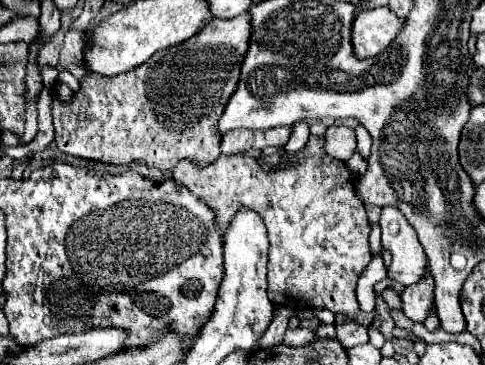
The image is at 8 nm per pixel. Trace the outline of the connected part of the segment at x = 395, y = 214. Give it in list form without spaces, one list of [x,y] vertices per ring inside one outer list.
[[[382,208],[382,246],[392,252],[388,278],[404,286],[416,284],[426,270],[426,256],[416,238],[416,230],[396,208]]]

